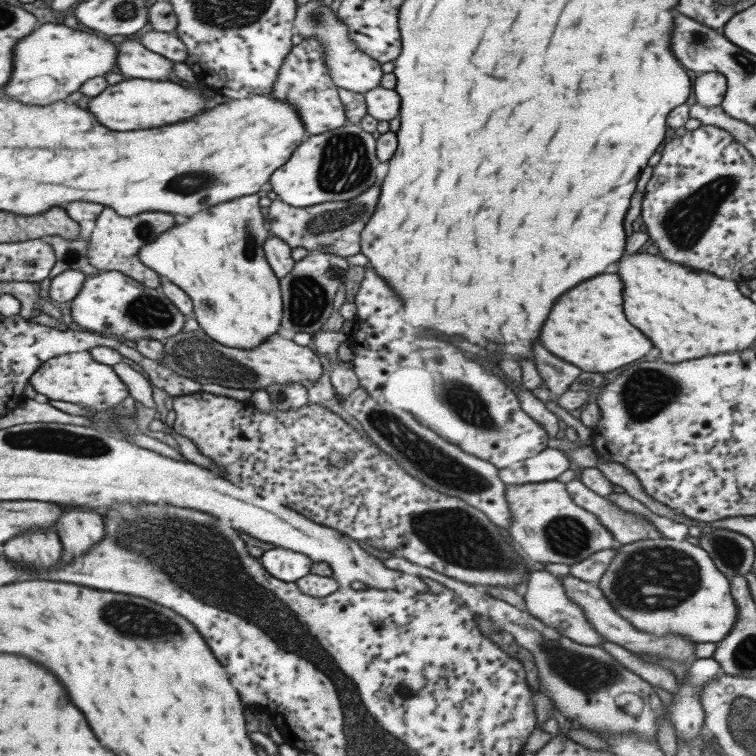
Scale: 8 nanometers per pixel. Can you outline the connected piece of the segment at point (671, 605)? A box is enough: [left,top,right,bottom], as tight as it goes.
[596,537,737,643]

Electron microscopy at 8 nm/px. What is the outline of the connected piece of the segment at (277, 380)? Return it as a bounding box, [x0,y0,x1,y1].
[160,329,321,392]

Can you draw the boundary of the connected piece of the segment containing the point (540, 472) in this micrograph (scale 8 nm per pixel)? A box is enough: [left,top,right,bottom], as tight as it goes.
[498,447,569,485]

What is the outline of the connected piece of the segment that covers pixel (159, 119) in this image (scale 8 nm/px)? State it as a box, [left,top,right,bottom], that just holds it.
[87,78,211,132]

